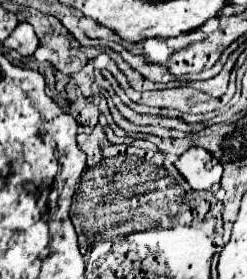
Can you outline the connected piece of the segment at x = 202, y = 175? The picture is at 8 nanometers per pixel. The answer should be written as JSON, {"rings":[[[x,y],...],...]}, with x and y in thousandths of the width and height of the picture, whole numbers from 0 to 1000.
{"rings":[[[814,527],[757,534],[709,577],[709,599],[757,642],[757,656],[798,685],[862,670],[870,656],[895,649],[895,627],[903,627],[903,591],[846,541]]]}

